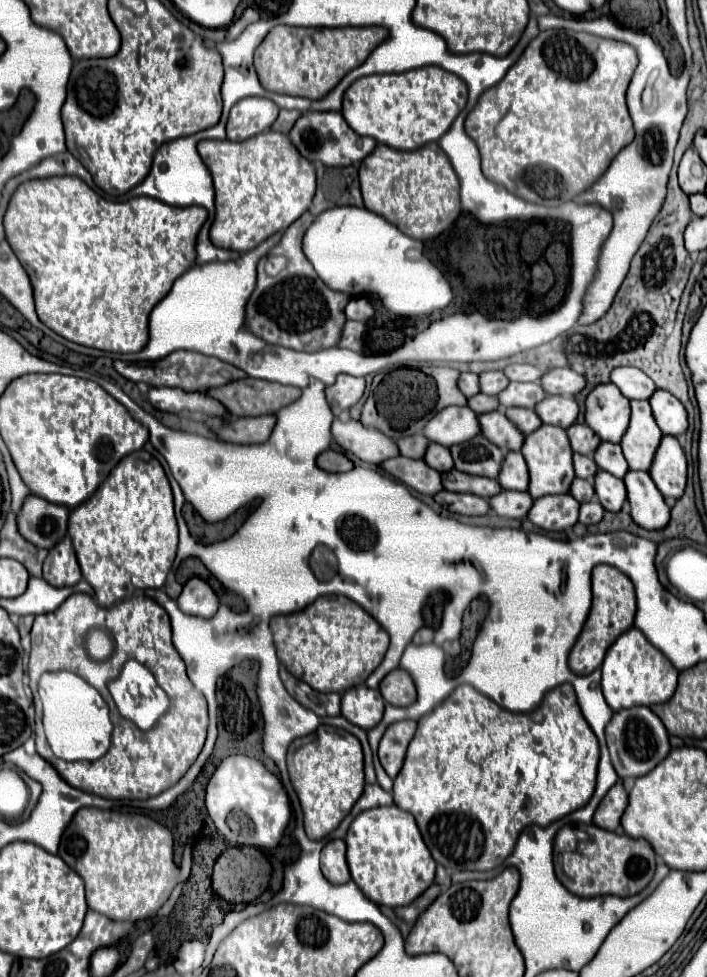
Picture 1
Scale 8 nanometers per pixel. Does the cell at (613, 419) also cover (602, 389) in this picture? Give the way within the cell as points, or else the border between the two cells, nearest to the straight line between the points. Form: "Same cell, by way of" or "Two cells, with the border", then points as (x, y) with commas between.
Same cell, by way of (610, 404)

